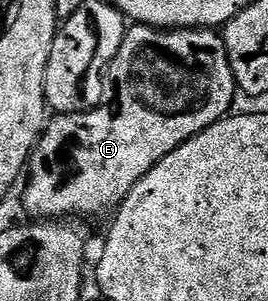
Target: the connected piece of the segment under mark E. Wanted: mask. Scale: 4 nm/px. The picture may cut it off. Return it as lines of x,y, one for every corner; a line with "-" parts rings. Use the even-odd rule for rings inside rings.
132,24
127,33
123,36
121,47
117,55
108,65
105,74
105,100
103,104
95,109
89,109
85,113
69,113
66,115
55,115
46,122
45,128
39,134
39,141
35,148
31,150
31,156
25,166
25,181
27,186
23,189
23,205
35,219
83,219
79,217
99,217
102,213
110,214
118,210
123,200
133,191
137,182
145,176
147,172
165,155
172,153
178,145
198,135
202,129
208,129
217,121
222,121
224,117
232,112
231,104
237,98
237,86
235,76
231,70
231,64
227,58
227,48
222,36
214,29
155,29
151,25

